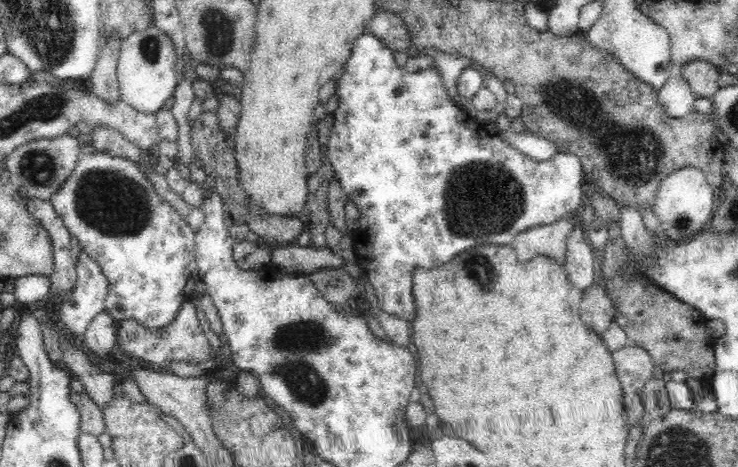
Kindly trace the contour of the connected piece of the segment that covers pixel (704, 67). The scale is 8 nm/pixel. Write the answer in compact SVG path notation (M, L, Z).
M694 59L679 66L677 72L690 84L694 98L713 98L719 90L721 71L711 62Z

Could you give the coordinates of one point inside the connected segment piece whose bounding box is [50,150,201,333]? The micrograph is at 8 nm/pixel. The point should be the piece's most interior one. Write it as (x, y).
(146, 249)

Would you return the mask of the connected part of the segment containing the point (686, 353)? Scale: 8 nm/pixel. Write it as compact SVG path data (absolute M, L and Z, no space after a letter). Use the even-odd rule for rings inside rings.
M622 237L617 239L609 239L605 244L605 251L603 252L603 259L598 257L597 260L597 275L600 283L608 292L608 296L612 300L615 309L616 324L624 329L627 334L628 345L640 346L644 351L652 357L654 366L661 368L663 372L668 375L673 370L682 370L687 377L703 379L710 379L714 374L714 342L715 338L706 334L706 323L709 322L698 310L692 306L686 305L658 286L651 286L650 282L644 282L639 285L636 282L628 282L622 284L617 281L622 273L622 262L626 262L626 245Z

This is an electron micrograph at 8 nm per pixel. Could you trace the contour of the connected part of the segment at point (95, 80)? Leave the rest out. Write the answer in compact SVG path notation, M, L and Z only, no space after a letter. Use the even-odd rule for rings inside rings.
M110 37L101 48L101 55L97 55L97 61L89 79L92 91L106 101L108 105L117 104L121 98L117 76L117 60L121 42Z

